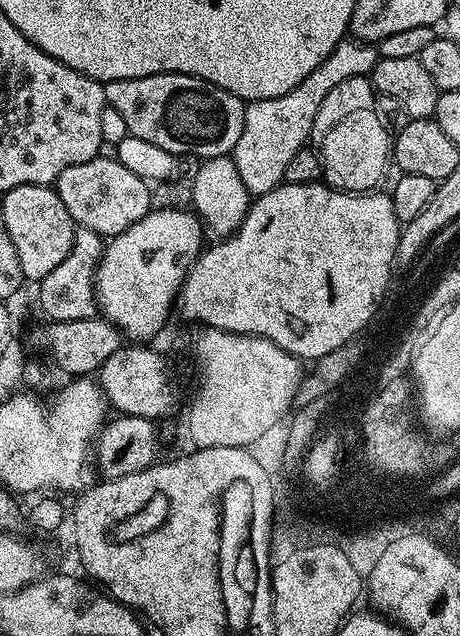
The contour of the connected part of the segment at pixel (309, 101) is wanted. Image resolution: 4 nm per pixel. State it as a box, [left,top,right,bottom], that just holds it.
[232,39,379,194]

